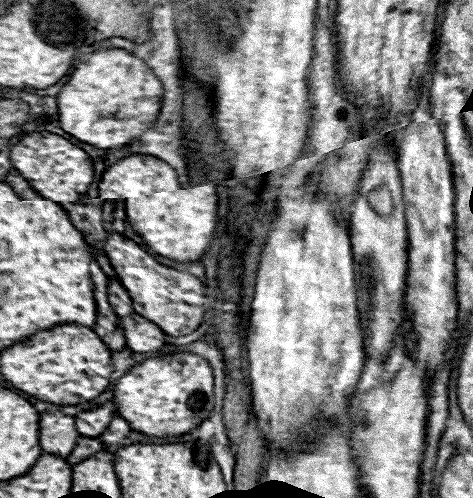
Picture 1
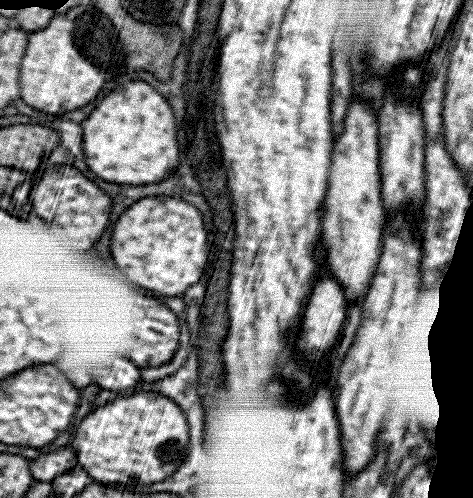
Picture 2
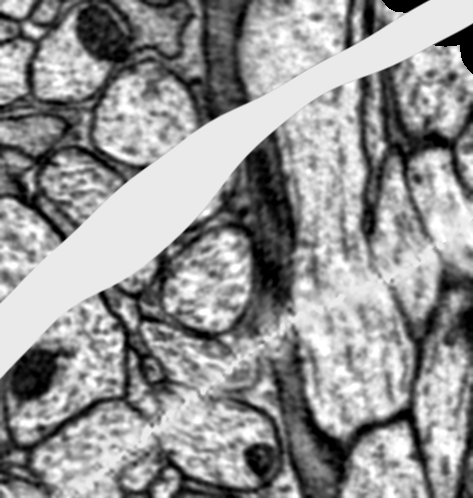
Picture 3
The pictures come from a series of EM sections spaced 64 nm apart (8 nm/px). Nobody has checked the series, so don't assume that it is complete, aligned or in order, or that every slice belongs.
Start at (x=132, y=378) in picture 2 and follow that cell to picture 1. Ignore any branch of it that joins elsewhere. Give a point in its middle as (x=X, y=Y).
(x=142, y=335)

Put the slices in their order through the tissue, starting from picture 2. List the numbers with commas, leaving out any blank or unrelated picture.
2, 3, 1

